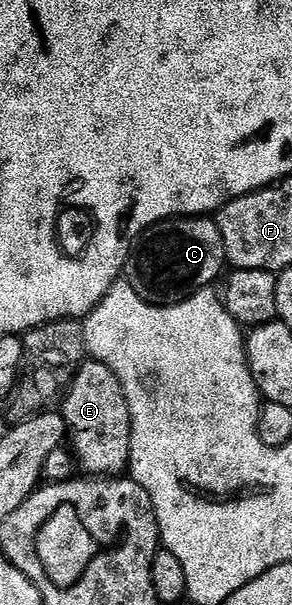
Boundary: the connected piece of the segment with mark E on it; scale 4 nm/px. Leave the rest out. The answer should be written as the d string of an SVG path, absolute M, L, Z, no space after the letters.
M89 359L76 370L68 389L64 394L63 416L71 441L73 437L71 452L78 466L97 479L122 476L129 468L131 415L119 379L115 379L115 375L103 362Z

